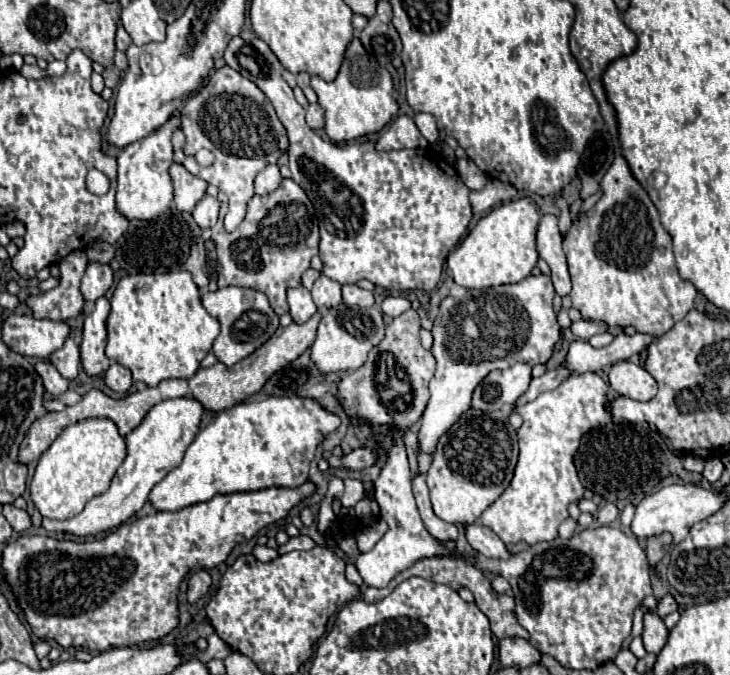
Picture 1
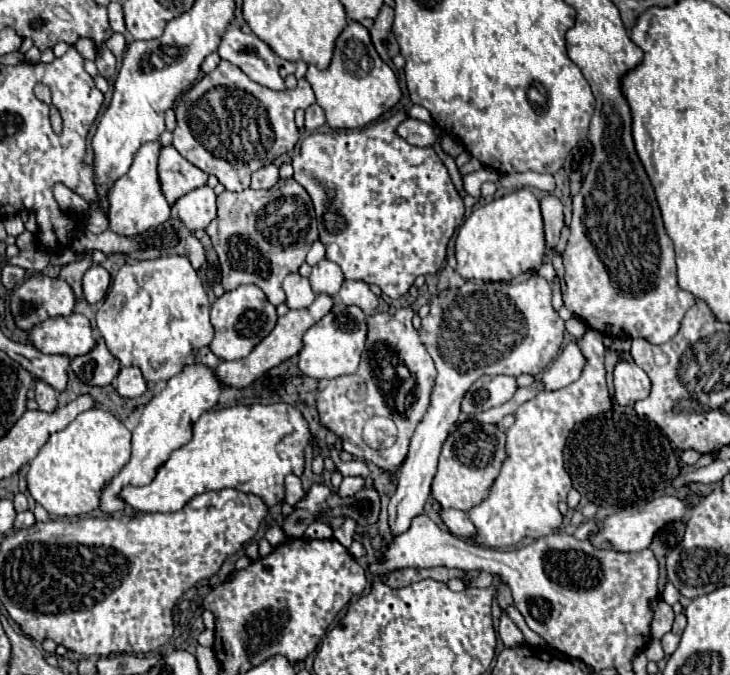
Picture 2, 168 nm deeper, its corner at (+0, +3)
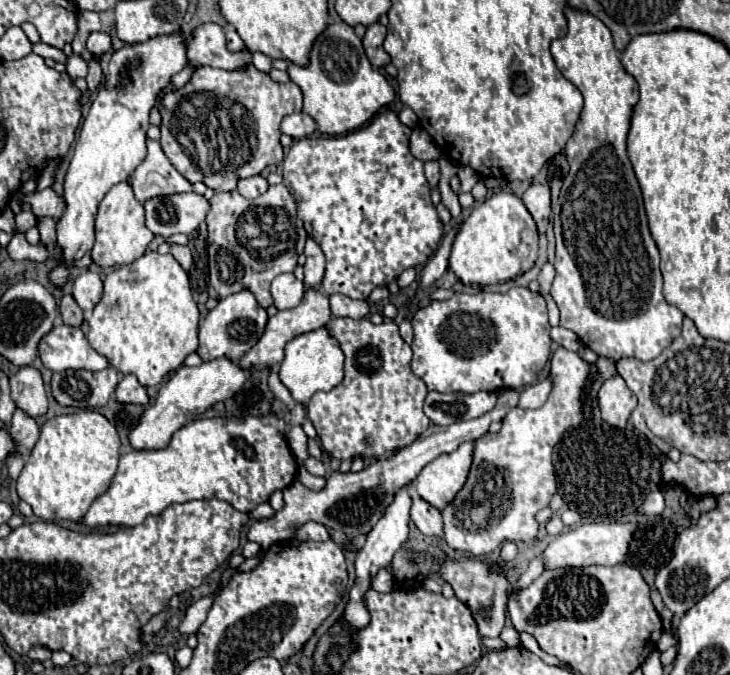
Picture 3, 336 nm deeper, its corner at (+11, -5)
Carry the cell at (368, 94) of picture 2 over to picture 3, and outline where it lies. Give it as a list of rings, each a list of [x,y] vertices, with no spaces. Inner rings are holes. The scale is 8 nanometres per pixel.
[[[344,21],[328,25],[318,35],[318,39],[314,41],[308,65],[300,67],[296,63],[290,63],[288,65],[288,75],[304,93],[304,113],[312,115],[320,133],[326,133],[326,135],[342,135],[342,133],[358,129],[368,119],[372,119],[380,111],[380,107],[388,105],[394,99],[394,89],[390,87],[390,83],[386,81],[386,77],[380,71],[372,69],[372,65],[370,65],[370,61],[364,53],[362,41],[356,37],[354,29],[350,25],[346,25]]]

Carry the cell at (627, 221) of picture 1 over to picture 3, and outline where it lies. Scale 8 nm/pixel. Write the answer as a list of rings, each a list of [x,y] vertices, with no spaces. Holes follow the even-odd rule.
[[[566,9],[568,33],[564,39],[556,39],[550,45],[552,57],[562,75],[572,81],[584,97],[584,109],[576,123],[574,135],[564,147],[564,155],[570,163],[570,171],[560,191],[560,225],[554,225],[556,233],[556,277],[550,295],[560,309],[560,325],[572,329],[582,345],[608,359],[634,357],[638,361],[656,359],[678,335],[684,315],[662,295],[660,255],[658,247],[648,231],[642,193],[636,183],[628,153],[626,137],[630,129],[632,109],[638,103],[638,85],[624,71],[620,63],[620,51],[614,47],[610,29],[594,15]]]

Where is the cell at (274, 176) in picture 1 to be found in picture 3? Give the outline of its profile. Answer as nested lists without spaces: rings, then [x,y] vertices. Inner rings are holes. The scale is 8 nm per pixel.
[[[254,175],[254,177],[246,177],[246,179],[240,179],[238,181],[238,193],[244,195],[246,199],[254,199],[258,195],[262,195],[266,189],[268,189],[268,181],[260,175]]]

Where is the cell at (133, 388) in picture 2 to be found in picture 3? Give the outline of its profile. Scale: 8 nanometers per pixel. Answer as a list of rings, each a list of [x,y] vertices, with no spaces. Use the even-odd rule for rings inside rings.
[[[126,375],[118,387],[116,387],[116,399],[120,403],[138,403],[138,405],[148,405],[148,393],[146,387],[140,385],[136,375]]]

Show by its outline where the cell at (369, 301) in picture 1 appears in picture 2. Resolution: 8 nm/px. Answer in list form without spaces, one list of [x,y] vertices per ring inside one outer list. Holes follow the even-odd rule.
[[[343,281],[343,287],[339,291],[339,299],[341,299],[341,303],[357,305],[367,313],[373,313],[379,303],[377,297],[373,295],[373,291],[369,289],[369,285],[363,281]]]

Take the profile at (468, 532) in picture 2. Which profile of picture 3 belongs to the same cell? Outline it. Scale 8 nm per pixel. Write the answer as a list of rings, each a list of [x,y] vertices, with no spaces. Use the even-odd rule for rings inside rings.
[[[412,489],[412,507],[410,507],[410,519],[414,521],[414,525],[424,533],[424,535],[436,535],[442,537],[442,519],[440,519],[440,511],[436,507],[432,507],[430,503],[426,503],[424,499],[420,499],[420,495]]]

